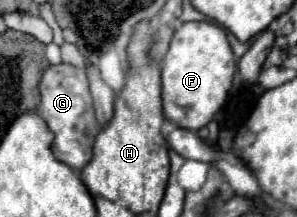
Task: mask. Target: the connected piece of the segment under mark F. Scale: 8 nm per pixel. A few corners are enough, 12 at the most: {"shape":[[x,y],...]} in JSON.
{"shape":[[184,22],[162,62],[164,116],[200,130],[236,58],[214,22]]}

